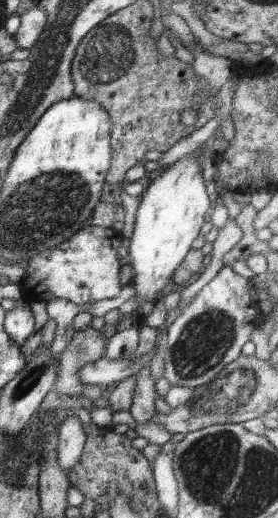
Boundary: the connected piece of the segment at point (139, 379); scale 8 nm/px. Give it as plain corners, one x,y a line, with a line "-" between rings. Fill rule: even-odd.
143,366
141,370
134,375
136,386
133,396
133,403
128,411
131,412
136,423
149,423
157,414
155,411
156,391
154,378
151,377
149,366

